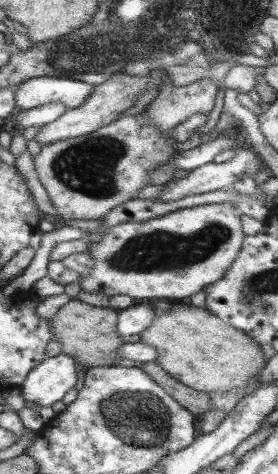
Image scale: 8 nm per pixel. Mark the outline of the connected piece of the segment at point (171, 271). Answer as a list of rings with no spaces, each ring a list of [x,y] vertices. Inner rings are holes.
[[[226,203],[180,209],[163,217],[150,219],[146,223],[117,224],[108,234],[103,235],[99,243],[88,243],[86,253],[90,253],[94,258],[94,266],[88,277],[80,281],[79,286],[82,291],[103,292],[109,297],[128,295],[136,302],[153,299],[186,302],[189,295],[205,291],[211,284],[216,284],[227,275],[243,251],[246,239],[240,212]]]

